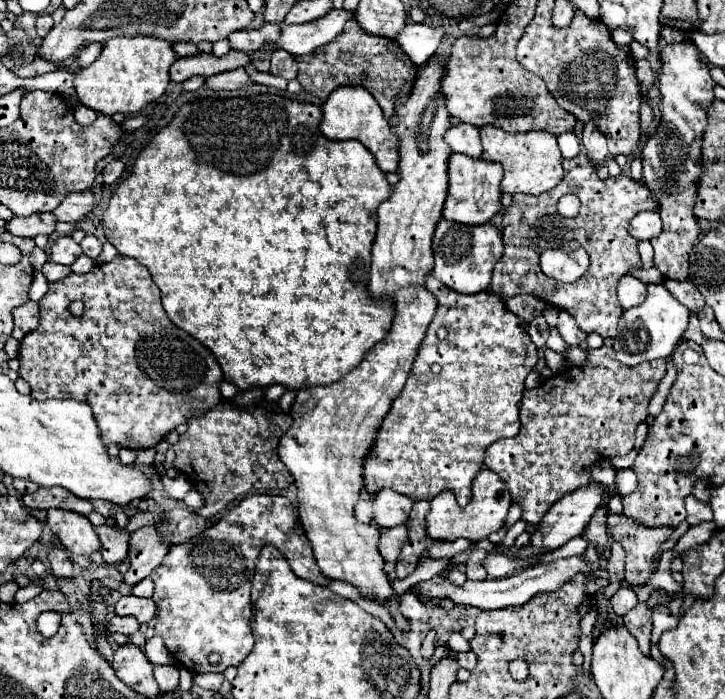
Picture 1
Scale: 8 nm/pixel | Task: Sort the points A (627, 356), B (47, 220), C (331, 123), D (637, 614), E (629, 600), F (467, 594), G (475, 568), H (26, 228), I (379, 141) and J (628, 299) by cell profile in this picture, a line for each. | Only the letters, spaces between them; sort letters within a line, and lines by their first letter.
A
B H
C I
D
E
F
G
J

